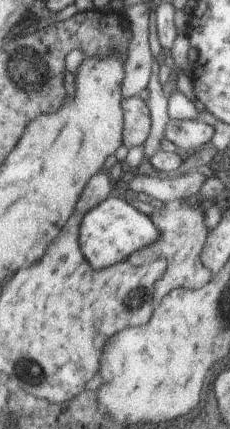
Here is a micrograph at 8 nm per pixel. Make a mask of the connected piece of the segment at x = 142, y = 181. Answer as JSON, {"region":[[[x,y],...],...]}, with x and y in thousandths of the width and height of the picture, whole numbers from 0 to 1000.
{"region":[[[887,396],[826,399],[783,413],[596,408],[570,420],[561,434],[587,450],[617,445],[730,478],[748,471],[809,469],[835,455],[865,459],[891,417]]]}

